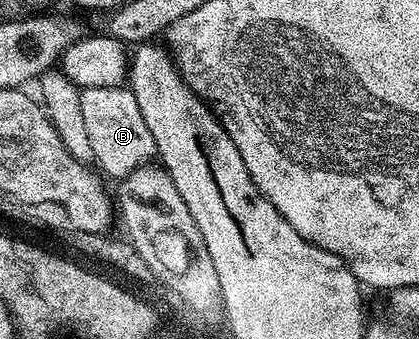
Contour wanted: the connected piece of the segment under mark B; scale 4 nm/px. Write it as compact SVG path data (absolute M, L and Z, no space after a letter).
M89 87L81 92L81 112L89 143L93 147L94 164L100 165L114 179L127 177L143 165L156 160L153 131L137 107L137 99L127 87Z

